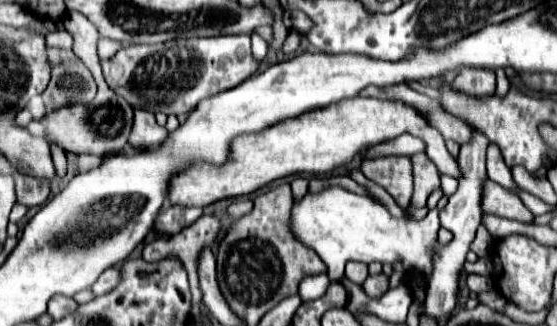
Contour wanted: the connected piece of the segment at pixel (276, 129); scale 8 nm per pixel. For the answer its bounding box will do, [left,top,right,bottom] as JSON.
[169,97,459,207]

